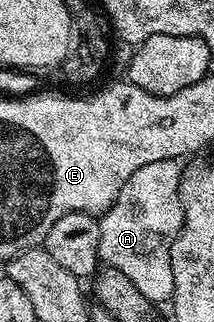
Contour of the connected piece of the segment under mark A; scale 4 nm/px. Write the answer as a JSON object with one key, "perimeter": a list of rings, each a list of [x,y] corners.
{"perimeter":[[[174,159],[140,166],[119,190],[110,210],[99,218],[99,255],[105,266],[126,275],[152,304],[169,302],[174,275],[170,268],[173,243],[184,225],[180,201],[181,164]]]}

